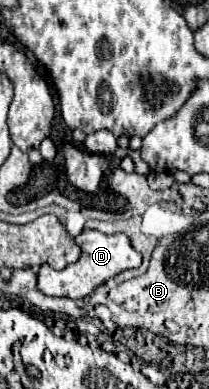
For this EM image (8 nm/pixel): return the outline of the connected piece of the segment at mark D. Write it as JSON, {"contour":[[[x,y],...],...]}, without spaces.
{"contour":[[[81,231],[75,237],[75,243],[81,247],[79,261],[67,265],[63,271],[55,271],[49,265],[41,265],[37,273],[37,289],[49,297],[69,297],[69,299],[83,299],[87,297],[95,287],[105,283],[107,279],[115,277],[117,273],[125,269],[135,269],[141,265],[141,253],[137,253],[127,235],[115,233],[105,235],[101,231]]]}

